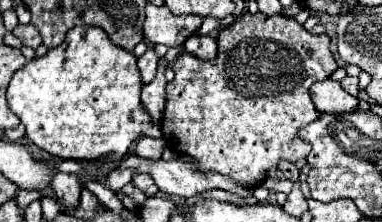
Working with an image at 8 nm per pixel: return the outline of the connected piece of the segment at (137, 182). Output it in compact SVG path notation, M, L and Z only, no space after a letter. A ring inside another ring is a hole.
M134 175L132 177L132 185L138 187L146 197L154 197L159 191L158 187L154 185L152 177L148 177L148 175Z

